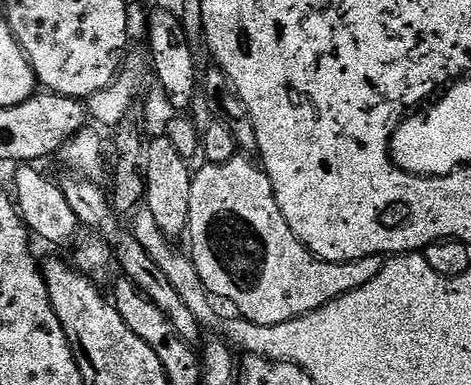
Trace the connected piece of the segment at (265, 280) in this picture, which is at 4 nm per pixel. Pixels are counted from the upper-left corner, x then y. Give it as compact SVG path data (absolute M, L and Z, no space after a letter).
M238 155L227 163L205 163L202 166L201 170L193 173L191 183L187 230L187 238L193 244L191 260L208 292L214 298L230 301L237 308L234 310L251 323L287 323L363 287L363 283L371 283L371 279L379 275L383 264L381 257L364 257L358 261L323 261L316 257L297 238L295 231L287 227L287 219L283 211L279 211L279 203L273 194L271 179L252 156Z

